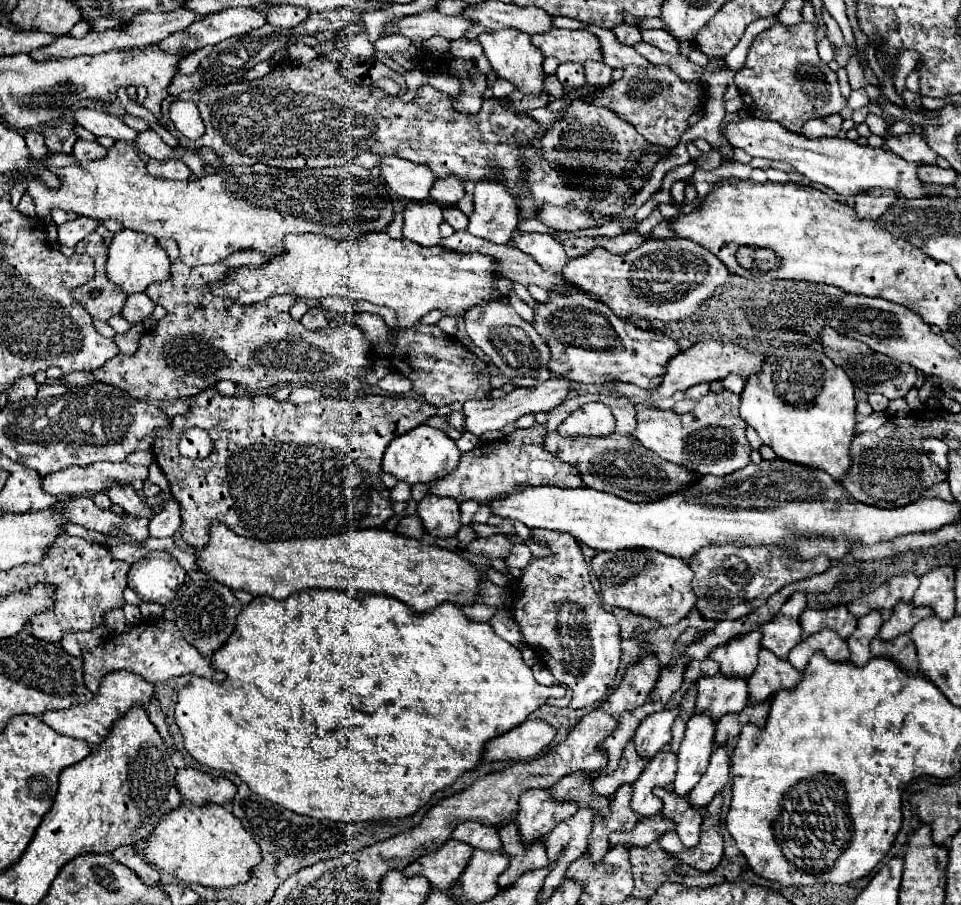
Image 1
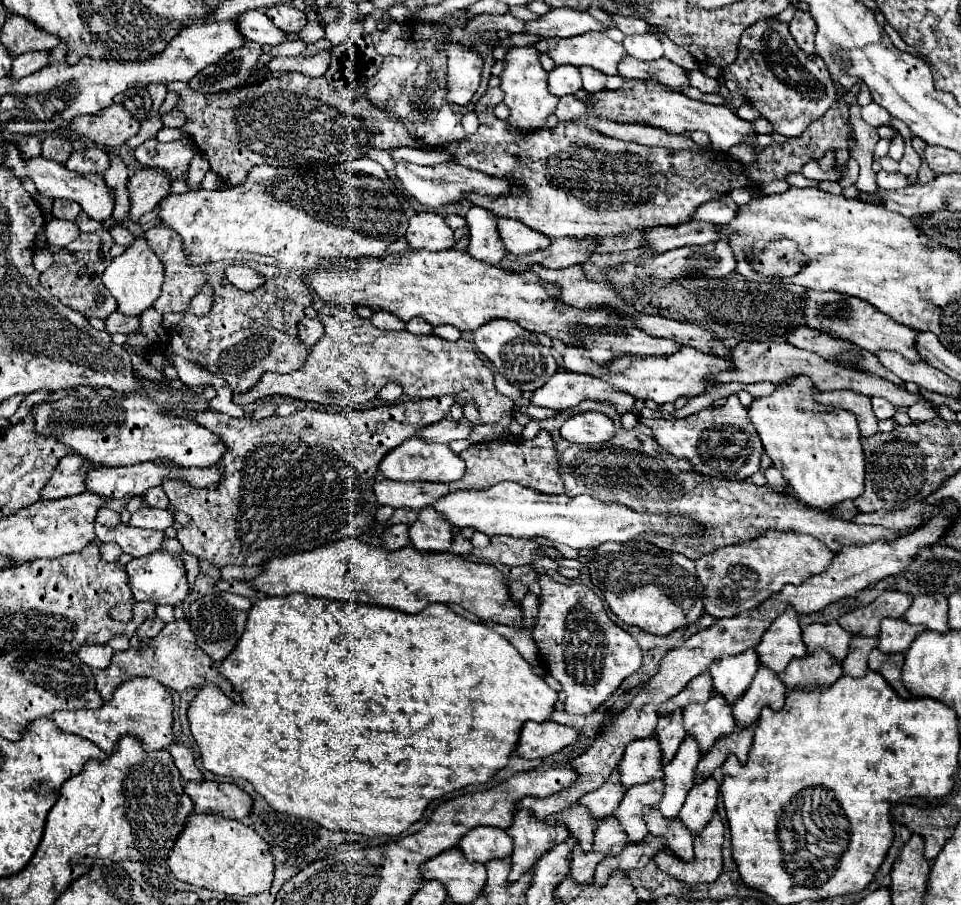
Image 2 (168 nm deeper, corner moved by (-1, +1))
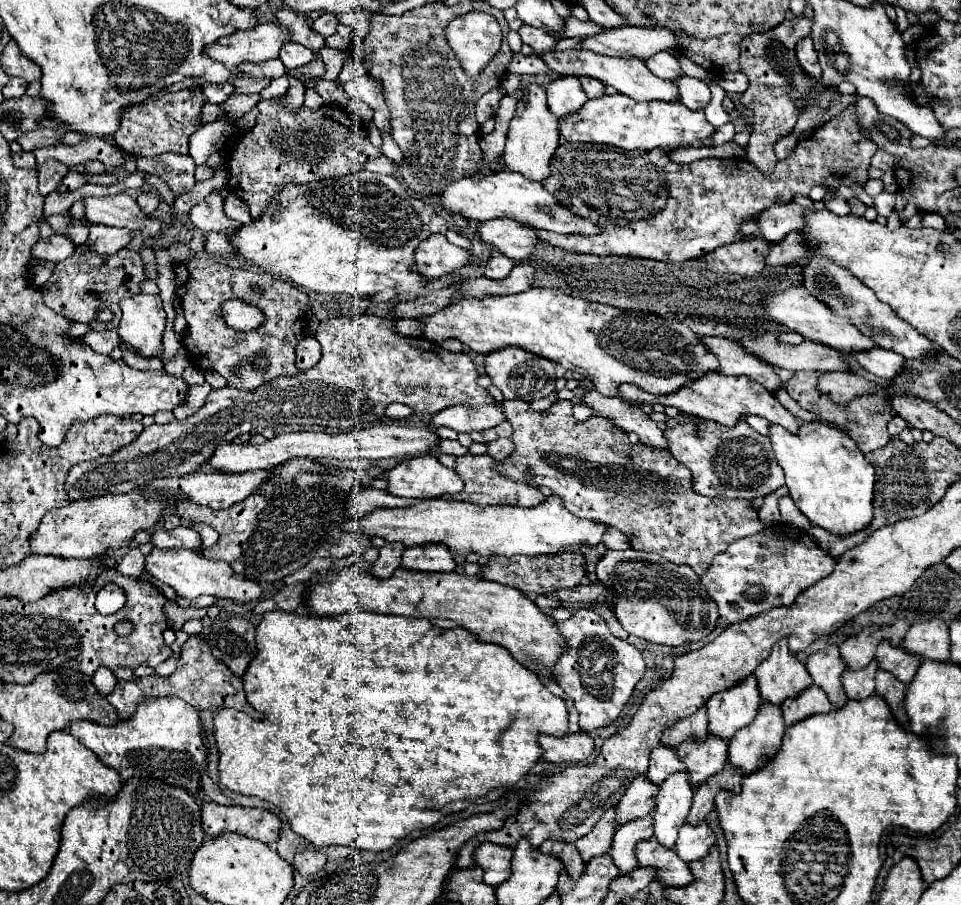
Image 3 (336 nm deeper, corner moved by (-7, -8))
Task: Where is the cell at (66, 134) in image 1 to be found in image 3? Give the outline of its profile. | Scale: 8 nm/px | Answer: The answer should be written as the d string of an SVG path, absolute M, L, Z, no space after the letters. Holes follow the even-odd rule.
M54 158L46 160L44 164L40 164L40 176L38 176L38 180L40 180L38 190L40 190L40 194L46 196L48 192L58 190L64 174L68 174L68 172L70 172L70 166L62 164L62 162L54 160Z

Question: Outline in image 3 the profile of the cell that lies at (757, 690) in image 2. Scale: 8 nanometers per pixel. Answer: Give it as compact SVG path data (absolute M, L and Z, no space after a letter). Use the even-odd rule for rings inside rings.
M762 702L752 724L740 728L730 740L728 762L744 768L744 774L756 770L766 758L774 756L782 744L786 724L782 708L772 702Z

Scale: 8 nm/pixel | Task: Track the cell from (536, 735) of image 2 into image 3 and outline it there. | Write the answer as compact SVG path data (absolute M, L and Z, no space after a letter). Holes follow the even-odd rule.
M584 732L566 734L562 738L540 734L538 744L548 762L586 762L594 748L592 738Z

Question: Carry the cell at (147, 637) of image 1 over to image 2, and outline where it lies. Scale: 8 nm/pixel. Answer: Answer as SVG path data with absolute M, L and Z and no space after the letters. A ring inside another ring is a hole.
M180 619L174 623L168 623L150 643L152 647L142 647L142 649L128 649L128 651L116 651L112 655L112 663L106 669L92 669L94 679L96 679L96 691L100 693L100 697L104 701L110 701L114 691L118 689L120 683L124 683L124 679L130 677L152 677L156 681L160 681L164 687L174 689L178 693L186 691L186 689L200 689L208 683L214 683L216 687L222 689L224 695L228 695L230 699L234 699L236 703L240 701L240 695L234 691L234 685L222 677L218 673L218 665L212 663L212 659L196 647L196 635L190 627L188 619Z

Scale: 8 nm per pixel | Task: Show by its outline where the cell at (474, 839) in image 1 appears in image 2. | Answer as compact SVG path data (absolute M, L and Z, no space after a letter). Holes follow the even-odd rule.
M476 827L468 831L458 847L464 851L470 863L488 863L492 859L506 859L512 855L512 839L504 829Z

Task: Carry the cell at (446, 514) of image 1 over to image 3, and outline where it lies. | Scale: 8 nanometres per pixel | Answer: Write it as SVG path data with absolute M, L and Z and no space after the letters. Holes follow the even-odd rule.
M430 542L422 546L408 546L402 556L402 566L420 572L450 572L454 570L456 562L444 544Z

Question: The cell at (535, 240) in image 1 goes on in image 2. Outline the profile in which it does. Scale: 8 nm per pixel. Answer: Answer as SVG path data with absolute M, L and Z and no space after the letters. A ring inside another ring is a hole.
M498 217L498 233L506 251L514 255L534 253L550 245L550 239L546 235L526 227L522 221L506 219L506 217Z

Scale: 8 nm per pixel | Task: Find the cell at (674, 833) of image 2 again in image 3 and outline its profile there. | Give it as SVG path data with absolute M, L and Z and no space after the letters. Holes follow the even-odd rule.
M652 836L650 840L642 840L638 844L638 848L636 848L636 856L638 856L640 866L658 868L656 878L664 886L686 886L686 884L690 884L694 880L688 862L680 860L676 850L664 848L656 840L656 836Z

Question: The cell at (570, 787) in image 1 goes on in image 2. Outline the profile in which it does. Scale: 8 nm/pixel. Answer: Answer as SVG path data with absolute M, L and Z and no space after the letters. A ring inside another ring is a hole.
M574 803L570 809L550 815L546 819L548 825L566 825L570 835L578 841L578 845L582 847L582 851L590 851L592 849L592 839L594 839L594 827L596 821L590 817L590 813L586 811L586 807Z

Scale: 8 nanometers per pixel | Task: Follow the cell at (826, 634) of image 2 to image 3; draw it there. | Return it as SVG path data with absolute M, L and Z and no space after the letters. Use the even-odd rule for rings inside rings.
M830 644L828 648L810 654L806 668L808 668L814 684L824 688L824 692L828 694L834 708L844 706L844 702L848 698L844 694L840 678L842 678L842 672L846 670L846 662L840 656L838 644Z

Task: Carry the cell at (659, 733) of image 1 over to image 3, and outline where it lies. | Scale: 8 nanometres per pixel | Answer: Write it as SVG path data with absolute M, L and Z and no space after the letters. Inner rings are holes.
M646 774L636 776L616 806L616 822L624 824L650 814L656 806L656 796L658 786L652 780L648 780Z

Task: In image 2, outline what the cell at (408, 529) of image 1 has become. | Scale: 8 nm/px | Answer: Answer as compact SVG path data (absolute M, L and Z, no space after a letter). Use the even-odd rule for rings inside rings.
M390 525L382 533L382 547L386 551L396 551L410 545L408 539L408 525Z

